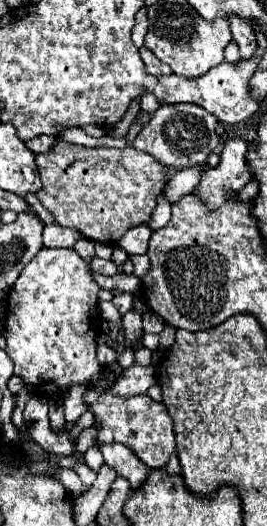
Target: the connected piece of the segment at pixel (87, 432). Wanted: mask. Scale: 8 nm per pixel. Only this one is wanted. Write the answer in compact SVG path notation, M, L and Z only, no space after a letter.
M92 425L92 427L84 429L84 431L78 435L78 451L84 453L88 447L92 447L94 441L96 441L96 435L98 435L98 425L96 425L96 427Z

